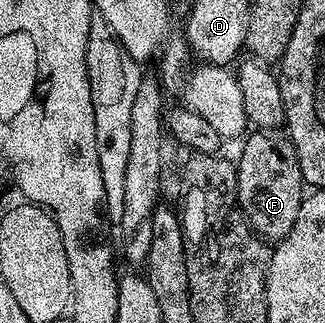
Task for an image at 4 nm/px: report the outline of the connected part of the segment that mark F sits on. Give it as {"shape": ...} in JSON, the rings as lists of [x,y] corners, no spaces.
{"shape":[[[259,127],[248,132],[243,143],[243,150],[237,156],[239,207],[260,237],[271,243],[281,242],[289,231],[293,231],[293,222],[305,196],[297,151],[286,132],[271,127]]]}

